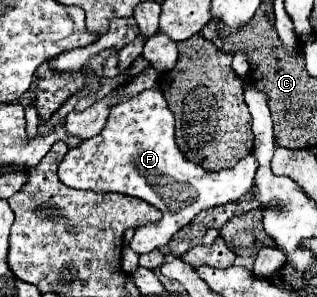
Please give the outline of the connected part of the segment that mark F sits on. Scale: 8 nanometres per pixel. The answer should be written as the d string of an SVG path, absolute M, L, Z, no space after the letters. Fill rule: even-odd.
M151 88L113 106L103 132L65 154L59 164L59 180L77 190L137 196L161 210L163 218L137 228L131 240L131 248L137 254L145 254L165 246L173 234L187 226L201 210L225 206L249 194L255 188L257 168L259 162L253 154L239 160L233 168L217 172L207 172L189 162L175 144L175 118L167 108L163 92Z

